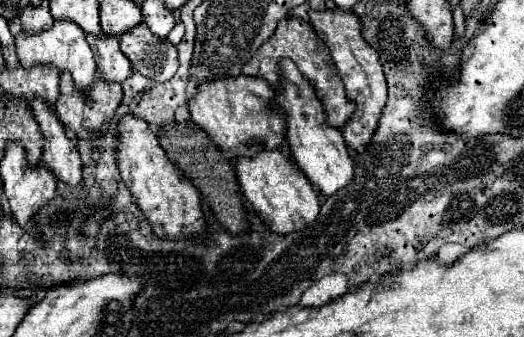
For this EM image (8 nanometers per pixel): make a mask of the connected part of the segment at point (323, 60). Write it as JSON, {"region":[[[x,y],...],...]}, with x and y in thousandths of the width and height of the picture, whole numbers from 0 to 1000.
{"region":[[[544,50],[540,62],[532,62],[525,98],[517,104],[517,122],[506,122],[502,139],[494,139],[494,151],[487,157],[487,181],[475,181],[468,193],[468,223],[490,223],[490,228],[502,228],[510,234],[521,258],[532,252],[532,223],[529,223],[529,187],[532,175],[540,169],[552,169],[567,205],[594,240],[597,234],[597,258],[601,258],[601,276],[609,282],[616,318],[620,318],[620,335],[624,335],[624,365],[635,371],[635,377],[651,377],[662,365],[662,347],[670,347],[677,312],[662,294],[658,282],[658,264],[655,264],[655,246],[647,240],[647,223],[639,217],[639,199],[632,187],[632,169],[624,163],[624,145],[609,128],[609,116],[601,110],[597,86],[590,80],[590,68],[574,62],[571,50]]]}

